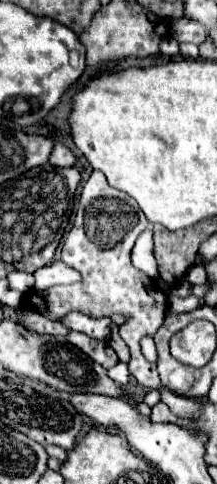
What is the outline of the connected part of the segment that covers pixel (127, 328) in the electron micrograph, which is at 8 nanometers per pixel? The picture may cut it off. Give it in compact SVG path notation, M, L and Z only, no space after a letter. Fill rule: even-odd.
M93 171L93 173L91 173L91 177L87 179L87 183L83 185L83 193L81 193L81 201L79 201L79 209L77 209L75 223L73 223L73 227L71 227L71 231L69 231L69 235L67 235L67 239L65 239L65 243L63 243L63 247L61 247L61 261L81 273L81 283L79 283L79 287L65 287L65 285L49 287L49 289L43 293L43 305L37 305L37 299L33 299L35 303L31 303L31 307L33 307L37 313L41 313L41 315L45 315L47 319L53 319L53 321L63 319L63 317L65 317L67 313L71 313L71 311L79 311L79 313L89 315L89 317L93 317L93 319L113 317L113 315L117 315L117 313L123 315L123 317L125 317L125 323L119 327L119 335L121 339L127 343L127 347L129 347L129 351L131 351L131 363L129 363L129 373L131 373L131 377L133 377L141 387L157 389L159 395L161 395L161 401L171 409L171 413L175 413L177 417L187 419L187 421L191 421L191 423L197 423L197 421L199 421L199 415L201 415L201 401L199 401L199 399L195 401L195 399L179 397L179 395L169 393L167 389L161 389L161 381L159 381L159 375L157 375L157 365L149 363L149 361L143 357L143 353L141 353L141 339L143 339L145 335L151 335L151 337L153 337L153 335L159 331L161 323L165 321L165 315L167 315L167 295L165 295L163 291L159 293L157 287L155 287L155 291L153 291L153 289L147 289L147 281L149 281L149 279L147 279L141 271L137 271L137 269L133 267L133 263L131 263L133 243L135 243L135 239L147 229L149 221L147 221L147 217L145 217L141 211L123 211L121 207L123 207L125 199L131 199L131 197L125 195L125 193L121 193L121 191L117 191L117 189L113 189L113 187L107 183L107 179L105 179L103 173L99 173L99 171Z

